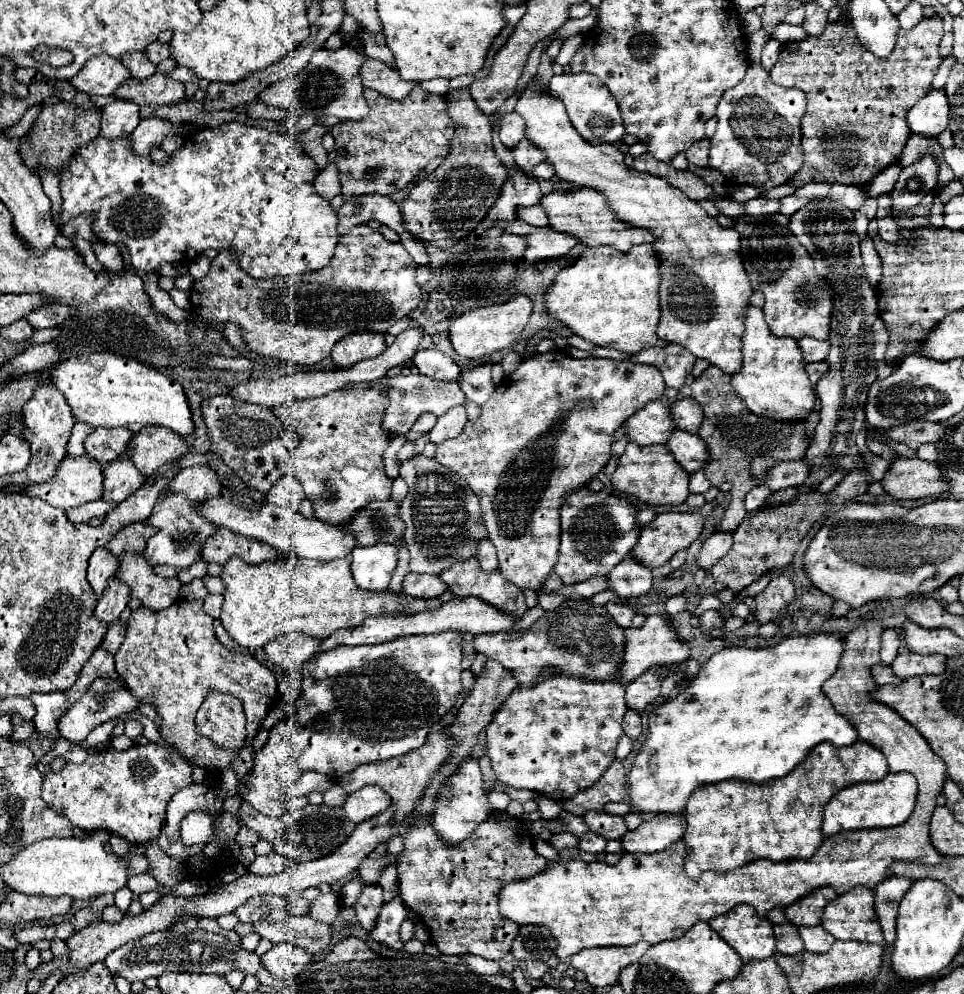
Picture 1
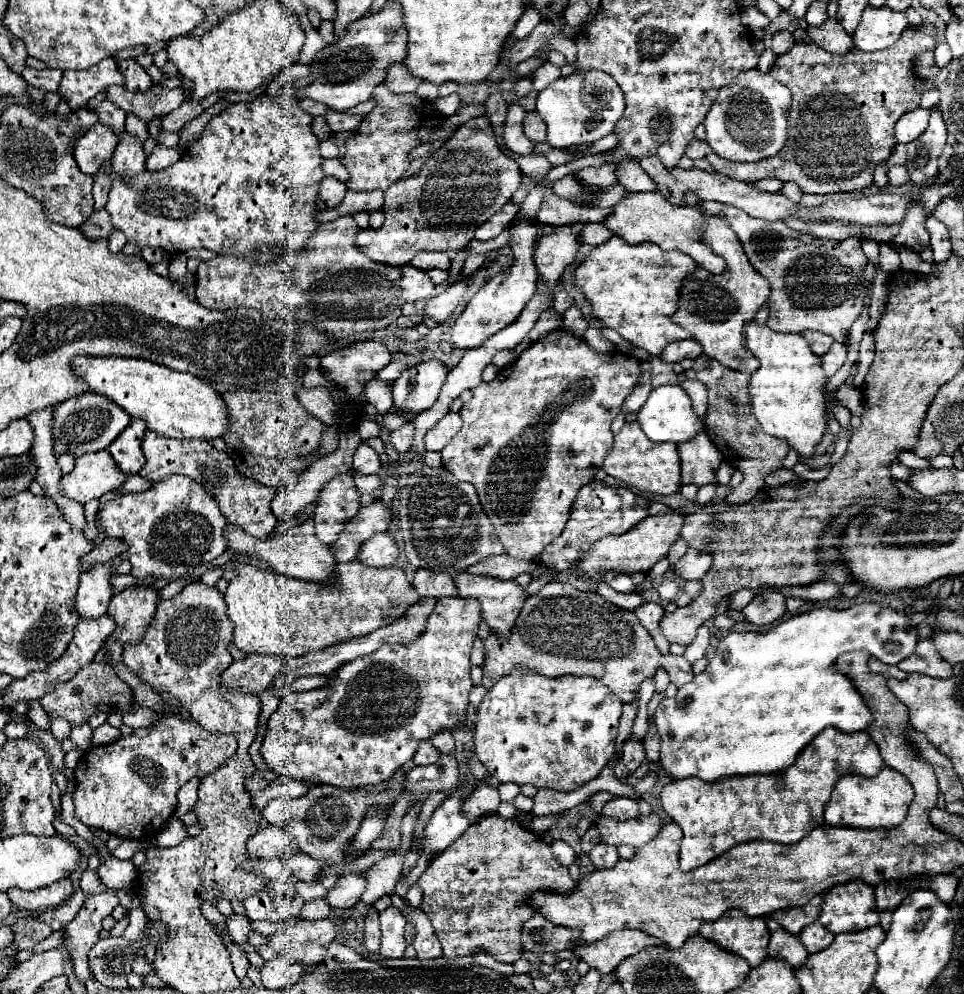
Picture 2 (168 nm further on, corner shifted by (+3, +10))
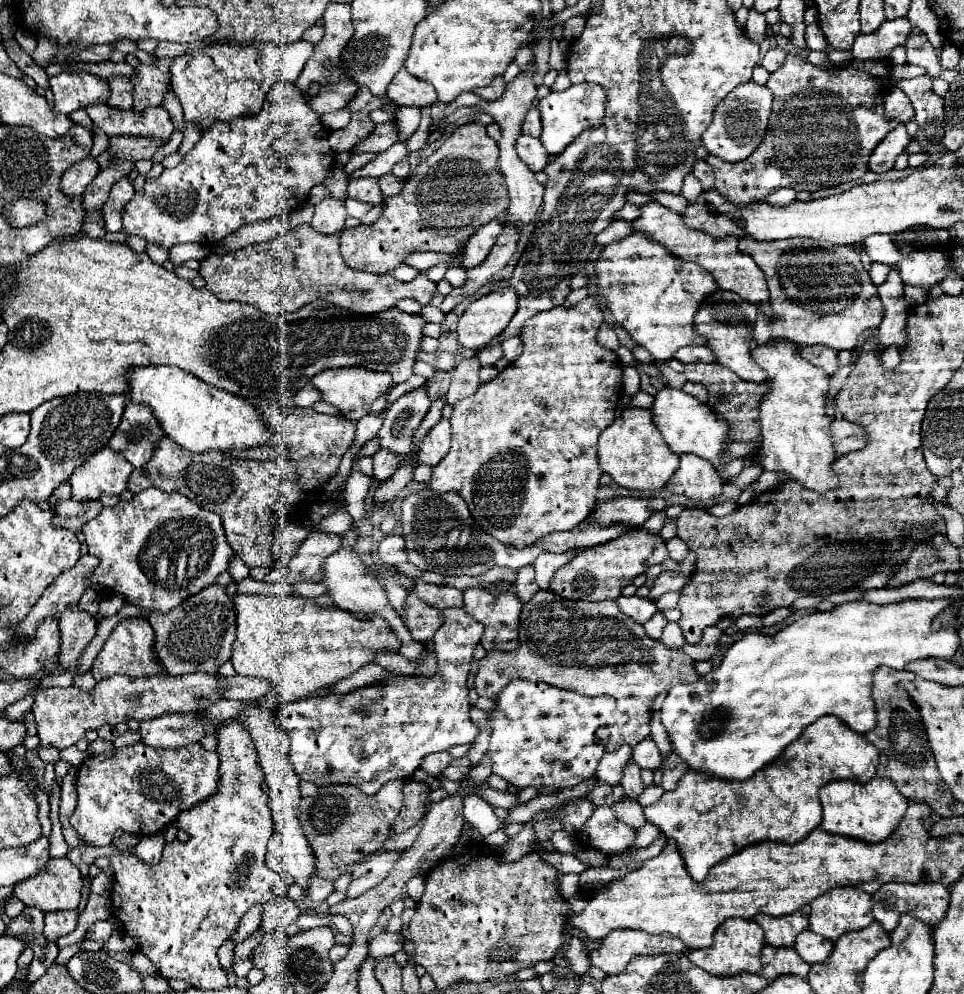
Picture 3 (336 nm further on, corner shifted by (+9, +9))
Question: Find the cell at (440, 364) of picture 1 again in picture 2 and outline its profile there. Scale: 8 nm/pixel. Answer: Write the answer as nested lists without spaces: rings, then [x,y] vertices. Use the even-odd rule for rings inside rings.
[[[428,360],[406,368],[392,386],[394,406],[412,416],[432,408],[446,380],[446,374],[446,364],[440,360]]]

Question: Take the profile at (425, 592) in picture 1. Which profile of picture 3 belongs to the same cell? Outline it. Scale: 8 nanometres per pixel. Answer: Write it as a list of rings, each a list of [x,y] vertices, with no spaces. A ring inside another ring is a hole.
[[[424,581],[416,583],[414,593],[426,603],[436,609],[450,609],[450,607],[464,607],[462,601],[462,591],[454,587],[444,587],[444,585],[430,585]]]

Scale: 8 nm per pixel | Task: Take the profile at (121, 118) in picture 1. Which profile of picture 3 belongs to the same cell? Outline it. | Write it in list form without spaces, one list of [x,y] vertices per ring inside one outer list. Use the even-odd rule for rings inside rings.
[[[86,157],[78,163],[74,163],[64,175],[62,175],[62,181],[60,181],[60,187],[62,193],[66,193],[66,197],[80,197],[86,189],[86,185],[96,177],[96,173],[100,171],[96,159],[92,157]]]

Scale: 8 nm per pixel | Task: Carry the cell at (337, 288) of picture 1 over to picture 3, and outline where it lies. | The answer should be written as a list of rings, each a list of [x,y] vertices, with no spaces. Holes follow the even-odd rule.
[[[298,225],[278,237],[274,237],[274,255],[268,241],[258,245],[248,245],[246,249],[234,251],[230,255],[208,255],[202,259],[200,275],[206,281],[206,289],[212,291],[220,301],[240,301],[256,305],[262,313],[282,315],[294,313],[302,305],[314,299],[326,299],[336,307],[354,311],[354,313],[378,313],[390,309],[396,301],[408,297],[420,305],[430,305],[436,289],[436,283],[426,275],[402,283],[392,275],[374,275],[366,271],[350,269],[340,255],[340,237],[322,235],[310,225]]]

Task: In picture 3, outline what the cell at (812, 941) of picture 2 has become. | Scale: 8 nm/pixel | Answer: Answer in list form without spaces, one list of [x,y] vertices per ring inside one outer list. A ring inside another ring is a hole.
[[[804,931],[798,935],[794,949],[806,963],[814,965],[814,963],[822,963],[822,961],[826,961],[826,957],[830,957],[834,943],[826,941],[826,937],[818,937],[816,933]]]

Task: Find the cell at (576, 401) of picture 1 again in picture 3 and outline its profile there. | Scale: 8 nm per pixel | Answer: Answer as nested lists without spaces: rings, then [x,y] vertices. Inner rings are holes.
[[[586,297],[586,299],[582,299],[580,303],[576,303],[572,307],[560,305],[560,307],[554,307],[550,311],[544,311],[544,313],[538,313],[538,315],[530,317],[530,321],[526,321],[526,325],[522,325],[522,333],[520,333],[520,339],[524,343],[522,355],[516,361],[512,361],[504,371],[500,371],[490,383],[480,385],[474,395],[454,403],[454,411],[452,411],[452,415],[448,419],[450,425],[452,425],[452,447],[450,447],[448,455],[440,461],[440,465],[432,469],[430,487],[436,493],[456,491],[466,501],[474,521],[486,533],[490,533],[492,537],[496,537],[504,545],[524,549],[524,547],[532,545],[536,539],[542,539],[542,537],[546,537],[550,533],[574,529],[578,523],[582,523],[594,511],[596,493],[598,493],[600,475],[602,475],[602,469],[598,465],[598,455],[596,455],[598,435],[614,421],[618,397],[622,395],[622,363],[618,361],[618,355],[614,351],[604,349],[596,341],[596,333],[598,333],[602,321],[604,321],[602,305],[594,297]]]

